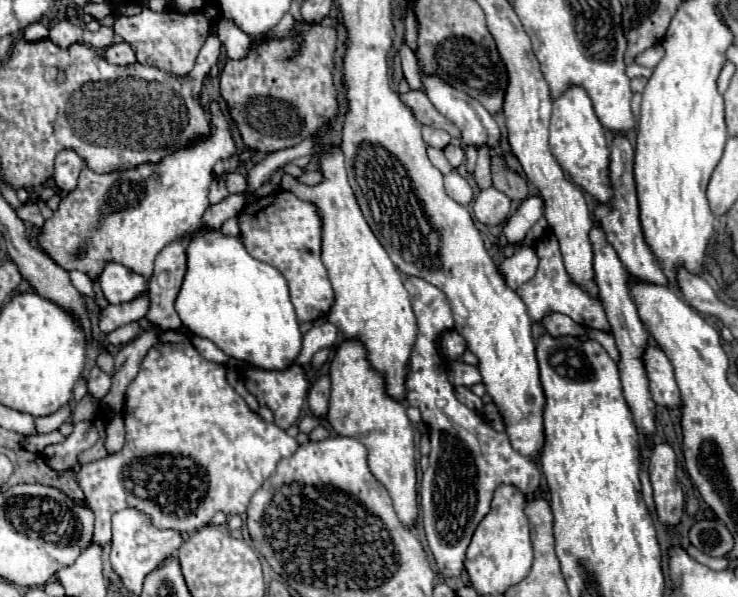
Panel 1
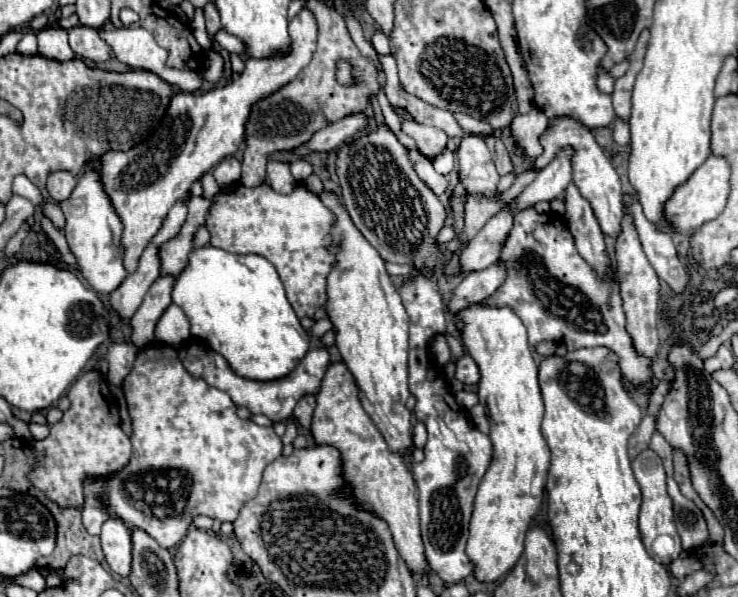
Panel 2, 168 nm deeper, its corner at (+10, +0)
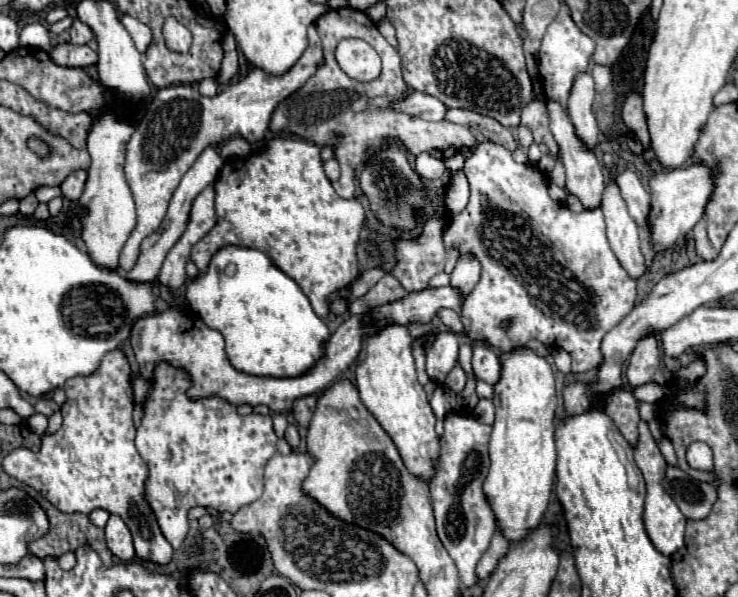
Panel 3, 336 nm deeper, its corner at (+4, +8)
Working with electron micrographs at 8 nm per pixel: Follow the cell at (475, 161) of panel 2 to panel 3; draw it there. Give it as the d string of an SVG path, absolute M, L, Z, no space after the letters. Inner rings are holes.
M481 142L477 144L473 150L471 150L471 156L465 160L465 166L463 166L463 172L471 184L471 198L469 198L469 204L467 208L457 214L449 228L445 230L443 234L443 240L445 240L445 246L457 246L461 254L465 252L471 252L475 254L479 260L481 260L481 266L483 266L483 272L481 272L481 280L479 284L473 288L473 292L465 298L463 306L461 306L461 322L463 322L463 332L467 338L471 338L473 342L487 342L487 346L495 348L495 350L511 350L513 346L517 344L527 344L529 340L541 340L543 344L547 346L559 346L559 348L565 348L571 358L573 358L573 372L587 372L593 368L596 368L603 361L602 354L598 351L597 344L597 332L601 334L607 333L611 328L615 328L635 306L635 296L637 296L637 280L631 280L631 276L627 276L627 272L623 270L623 266L619 264L615 252L611 252L611 246L607 244L607 230L605 230L605 220L603 220L603 214L601 210L583 210L583 212L571 212L565 204L561 202L555 202L549 198L549 192L547 192L547 178L545 174L535 168L535 166L527 166L527 164L517 164L511 156L509 150L505 150L503 146L499 144L493 144L493 142ZM505 318L511 318L511 326L509 330L501 330L501 322Z

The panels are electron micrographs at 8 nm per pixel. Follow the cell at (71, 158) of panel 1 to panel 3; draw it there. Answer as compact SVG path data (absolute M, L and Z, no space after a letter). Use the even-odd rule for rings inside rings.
M77 170L77 172L73 172L71 176L67 176L65 182L61 184L63 196L69 198L69 200L77 200L77 198L81 196L81 192L83 192L85 180L87 180L87 172L85 172L85 170Z

